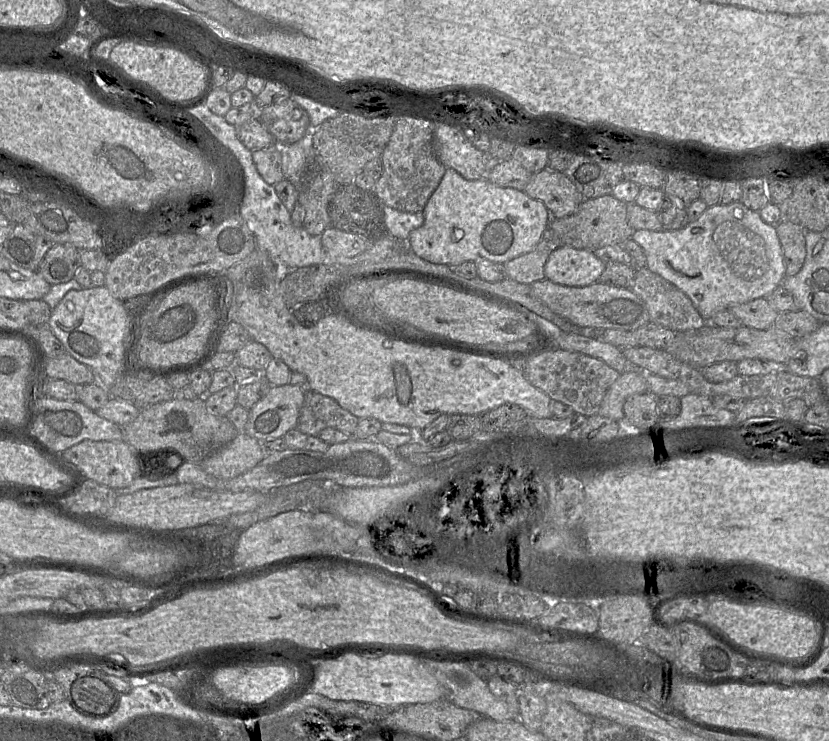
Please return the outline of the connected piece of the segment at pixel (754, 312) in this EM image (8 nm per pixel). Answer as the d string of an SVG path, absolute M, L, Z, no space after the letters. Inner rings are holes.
M758 298L747 303L737 304L729 308L747 327L766 330L773 327L778 312L770 305L767 298Z

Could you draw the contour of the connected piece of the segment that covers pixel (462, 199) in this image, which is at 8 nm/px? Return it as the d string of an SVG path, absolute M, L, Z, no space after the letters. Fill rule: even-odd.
M446 168L440 184L423 210L423 215L423 225L413 230L408 237L409 246L420 258L445 265L458 265L477 259L506 263L533 250L552 219L546 206L541 201L529 197L524 190L497 186L486 177L467 180L452 168Z

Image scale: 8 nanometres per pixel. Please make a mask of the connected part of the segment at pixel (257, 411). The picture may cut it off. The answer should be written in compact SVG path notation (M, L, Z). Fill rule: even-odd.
M271 386L269 392L249 410L244 432L261 443L283 437L289 430L297 427L304 397L305 389L300 386Z

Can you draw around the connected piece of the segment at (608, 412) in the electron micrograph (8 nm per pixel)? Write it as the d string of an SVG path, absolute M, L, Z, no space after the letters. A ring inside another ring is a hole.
M640 372L620 373L616 381L606 391L597 414L619 421L624 418L623 406L626 399L631 395L646 392L648 392L647 383Z

